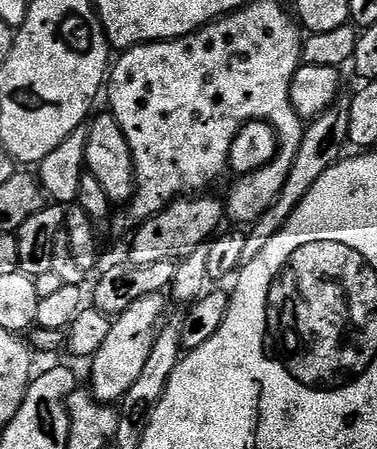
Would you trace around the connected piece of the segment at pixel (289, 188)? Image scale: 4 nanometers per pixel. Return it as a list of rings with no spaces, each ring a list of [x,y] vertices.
[[[346,96],[339,97],[322,115],[311,121],[304,131],[303,140],[300,143],[298,154],[295,156],[294,164],[290,174],[287,175],[286,182],[279,192],[278,198],[259,217],[247,233],[245,249],[242,250],[241,265],[249,264],[258,256],[266,243],[282,228],[289,220],[290,214],[300,204],[302,198],[309,192],[310,187],[330,168],[337,163],[343,155],[342,148],[347,145],[349,124],[350,124],[350,104],[351,99]]]

